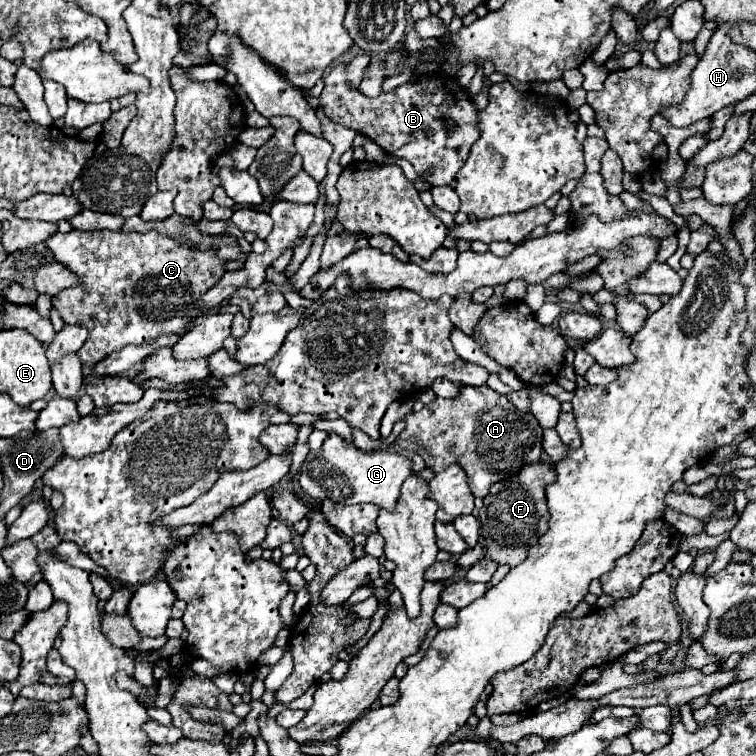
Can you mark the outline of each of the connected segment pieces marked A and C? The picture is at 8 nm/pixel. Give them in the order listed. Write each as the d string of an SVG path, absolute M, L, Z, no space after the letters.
M486 384L478 388L462 386L460 396L456 398L436 398L434 402L426 404L420 412L410 412L404 418L404 422L406 422L406 428L396 438L396 446L406 452L420 454L426 462L426 468L434 472L442 472L450 464L460 464L468 474L470 490L476 498L486 498L492 484L518 474L526 464L540 462L540 456L542 456L542 428L536 422L536 418L532 414L520 412L514 404L508 402L504 394L490 390Z
M70 230L56 232L46 240L48 248L54 252L54 258L62 262L66 268L78 274L80 284L76 288L62 290L52 298L52 304L58 308L62 320L66 324L84 324L90 334L84 346L78 350L82 360L84 378L90 374L90 368L106 358L108 354L122 350L124 346L150 344L162 332L180 332L186 326L186 320L196 316L196 302L206 290L210 290L224 274L224 266L214 252L198 252L180 244L168 236L160 236L158 232L114 232L114 230Z

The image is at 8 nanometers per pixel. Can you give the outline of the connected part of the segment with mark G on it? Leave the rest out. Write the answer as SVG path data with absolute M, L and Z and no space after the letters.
M334 432L326 438L320 452L310 452L300 470L302 490L318 500L334 500L338 504L360 504L372 502L380 508L392 512L396 508L402 482L412 476L412 460L398 452L360 452L348 442L344 442Z

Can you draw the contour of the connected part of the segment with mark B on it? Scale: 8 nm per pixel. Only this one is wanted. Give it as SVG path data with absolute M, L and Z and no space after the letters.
M338 64L326 72L318 108L332 122L374 140L384 152L406 158L432 186L450 184L480 136L478 108L468 90L456 78L434 74L424 80L406 82L392 92L382 92L378 98L368 98L342 80L344 70L348 70L348 64Z

